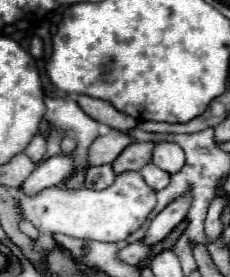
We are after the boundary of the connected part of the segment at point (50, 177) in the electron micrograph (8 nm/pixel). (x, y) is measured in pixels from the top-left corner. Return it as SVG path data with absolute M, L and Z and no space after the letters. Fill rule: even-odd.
M53 155L41 165L37 165L37 169L21 185L21 191L25 191L25 195L37 195L37 191L61 185L73 173L75 173L73 155Z

